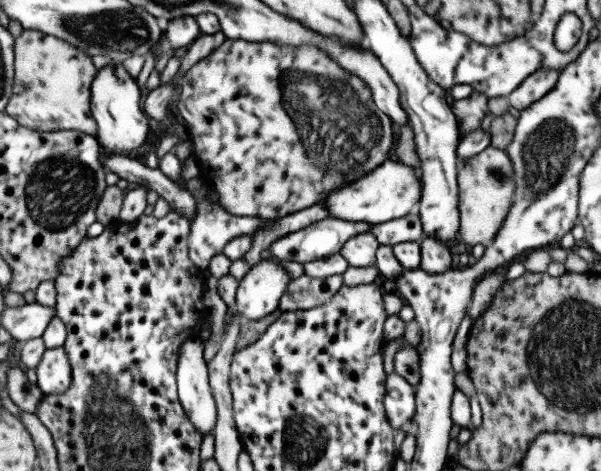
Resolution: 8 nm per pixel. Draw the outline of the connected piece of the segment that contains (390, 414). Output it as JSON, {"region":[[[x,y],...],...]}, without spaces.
{"region":[[[393,371],[387,375],[386,378],[386,391],[383,399],[384,407],[386,410],[387,418],[394,428],[395,433],[398,428],[406,428],[411,423],[415,412],[416,390],[412,384],[407,382],[403,375]]]}

